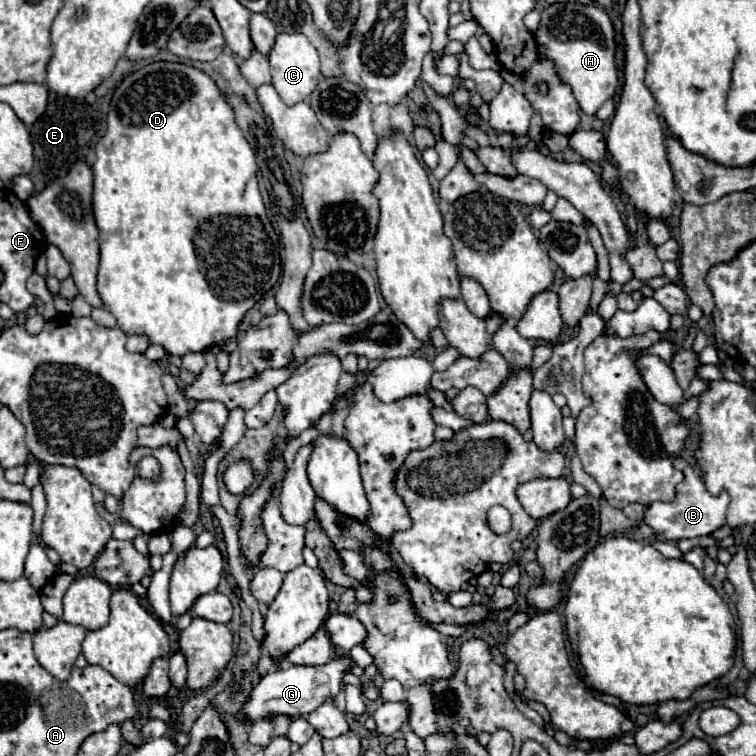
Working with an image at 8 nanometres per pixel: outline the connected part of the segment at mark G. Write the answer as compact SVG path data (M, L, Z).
M348 657L342 659L330 659L326 665L318 667L304 667L304 665L290 665L284 669L278 669L276 673L264 675L250 691L248 701L244 703L242 711L238 713L238 721L246 725L256 725L262 719L272 717L300 717L312 713L318 705L322 705L326 699L332 699L340 691L342 673L350 671L352 661Z

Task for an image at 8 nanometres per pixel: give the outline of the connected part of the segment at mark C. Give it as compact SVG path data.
M280 33L276 37L276 43L268 55L270 59L270 69L272 69L272 87L280 95L280 99L286 105L296 105L298 101L306 101L310 93L318 85L318 75L320 75L320 61L316 49L310 45L302 33Z

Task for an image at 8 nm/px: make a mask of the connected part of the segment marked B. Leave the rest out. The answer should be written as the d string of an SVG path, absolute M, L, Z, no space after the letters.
M682 457L674 459L674 467L684 473L684 481L676 485L676 501L672 503L660 503L654 501L646 505L644 521L652 527L652 531L658 537L664 537L666 541L678 541L678 539L696 539L704 535L712 535L716 529L726 525L726 507L730 503L730 497L726 491L720 495L710 495L702 483L700 473Z

